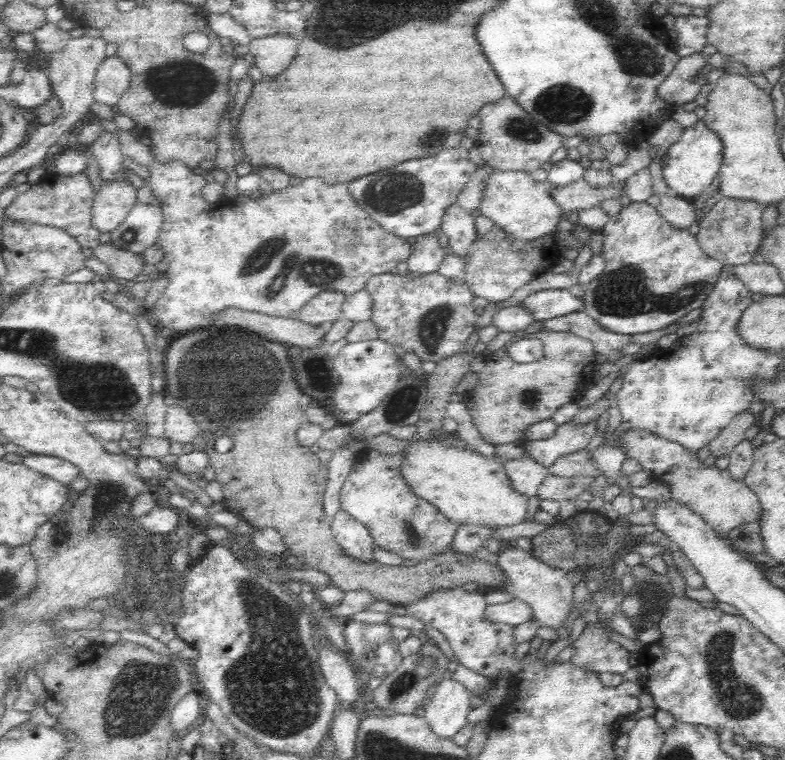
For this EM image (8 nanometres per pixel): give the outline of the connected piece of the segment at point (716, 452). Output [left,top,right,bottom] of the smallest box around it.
[709,410,757,459]

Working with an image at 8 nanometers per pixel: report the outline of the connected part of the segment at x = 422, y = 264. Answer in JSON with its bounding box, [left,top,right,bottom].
[408,235,444,275]

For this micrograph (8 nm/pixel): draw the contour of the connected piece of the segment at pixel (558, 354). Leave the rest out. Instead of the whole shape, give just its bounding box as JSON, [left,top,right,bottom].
[466,329,596,444]

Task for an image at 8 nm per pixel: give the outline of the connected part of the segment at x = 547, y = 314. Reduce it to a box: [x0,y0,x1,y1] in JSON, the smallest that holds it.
[518,289,584,322]

